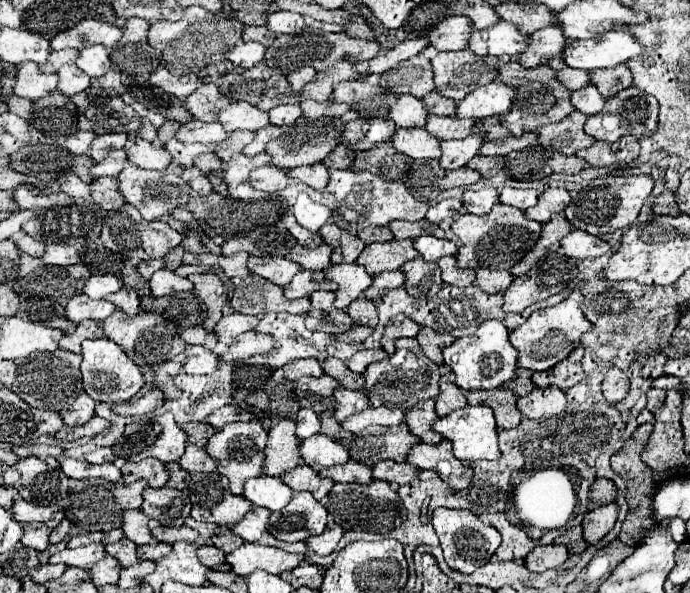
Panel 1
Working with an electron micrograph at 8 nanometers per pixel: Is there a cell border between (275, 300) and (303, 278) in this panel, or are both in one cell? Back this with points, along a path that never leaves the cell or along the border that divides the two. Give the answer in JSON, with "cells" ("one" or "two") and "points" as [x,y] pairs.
{"cells":"two","points":[[283,287],[284,296],[287,296],[289,299],[304,299],[305,297],[309,297]]}

